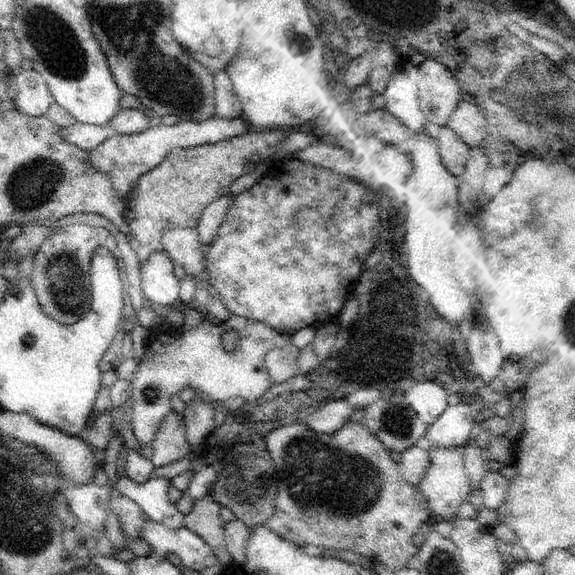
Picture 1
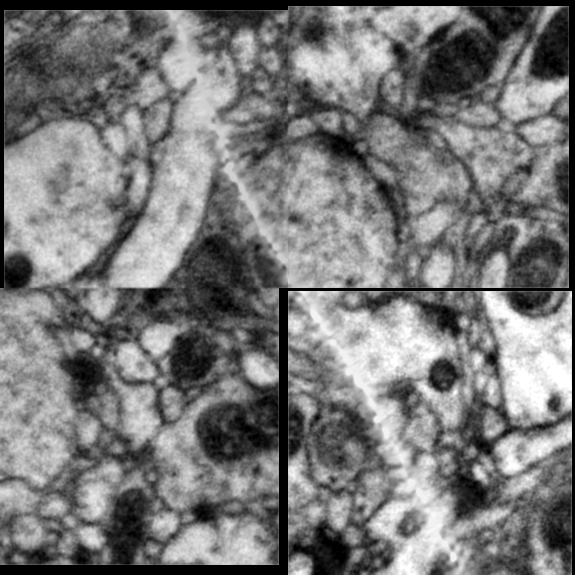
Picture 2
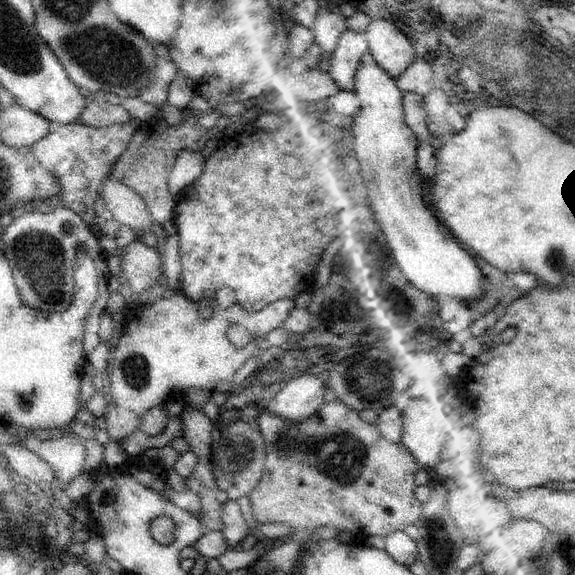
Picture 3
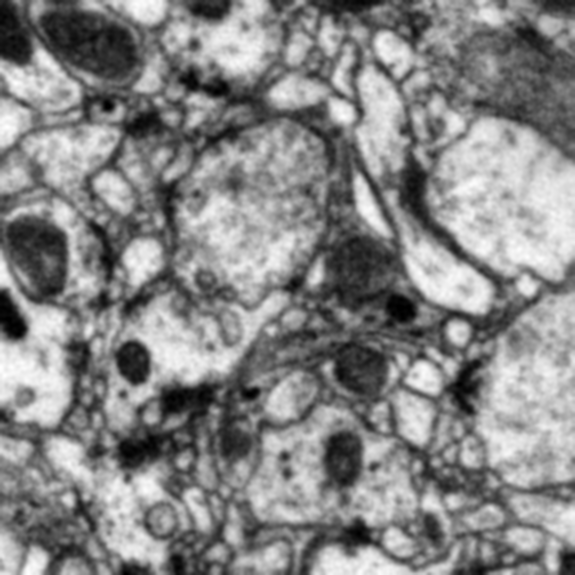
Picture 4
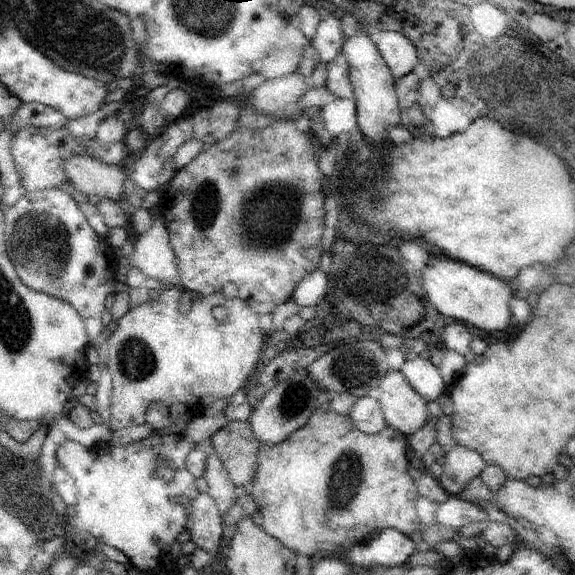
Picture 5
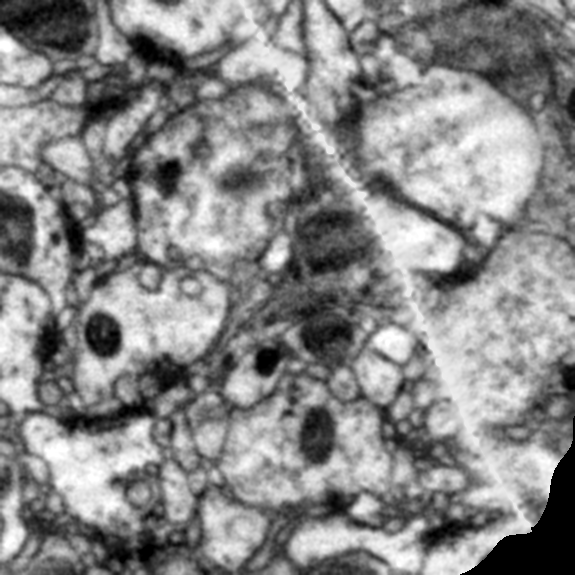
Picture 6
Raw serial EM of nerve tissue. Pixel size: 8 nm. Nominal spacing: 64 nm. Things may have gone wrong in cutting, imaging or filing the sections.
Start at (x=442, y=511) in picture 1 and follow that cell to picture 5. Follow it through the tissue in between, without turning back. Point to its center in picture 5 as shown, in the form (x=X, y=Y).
(x=406, y=410)

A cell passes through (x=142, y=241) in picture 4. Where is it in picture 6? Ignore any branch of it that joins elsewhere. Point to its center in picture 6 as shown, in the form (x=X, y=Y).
(x=116, y=232)

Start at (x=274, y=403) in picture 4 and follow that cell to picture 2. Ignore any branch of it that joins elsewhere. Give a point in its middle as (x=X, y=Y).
(x=259, y=370)

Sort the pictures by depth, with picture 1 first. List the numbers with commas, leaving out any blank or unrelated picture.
1, 2, 3, 4, 6, 5

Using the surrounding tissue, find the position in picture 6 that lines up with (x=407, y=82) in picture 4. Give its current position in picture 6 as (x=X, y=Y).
(x=359, y=33)

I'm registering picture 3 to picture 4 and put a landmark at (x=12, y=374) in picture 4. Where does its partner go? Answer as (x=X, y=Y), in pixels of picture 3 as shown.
(x=16, y=381)

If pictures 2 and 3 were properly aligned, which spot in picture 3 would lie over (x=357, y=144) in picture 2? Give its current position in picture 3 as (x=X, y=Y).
(x=217, y=140)

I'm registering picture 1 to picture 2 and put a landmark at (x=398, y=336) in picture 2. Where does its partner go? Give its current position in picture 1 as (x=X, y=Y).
(x=202, y=354)

